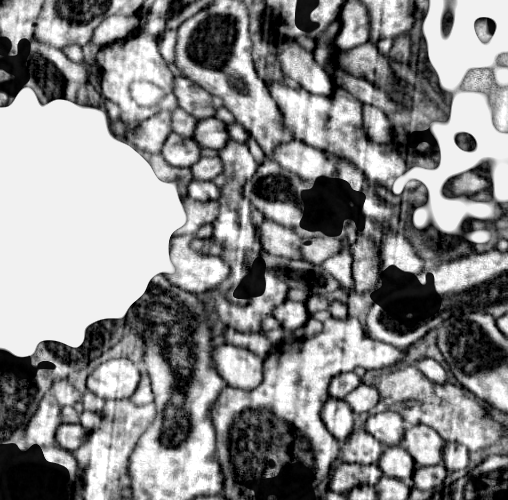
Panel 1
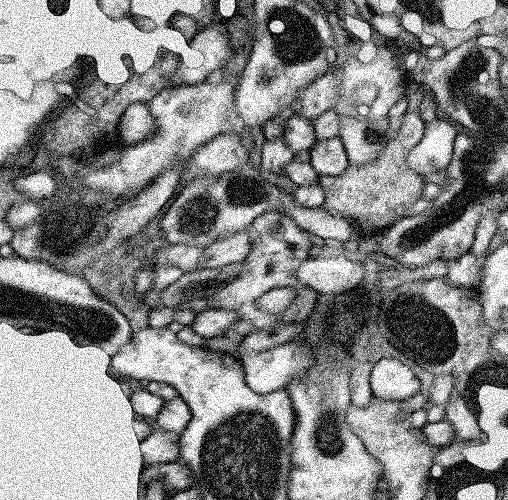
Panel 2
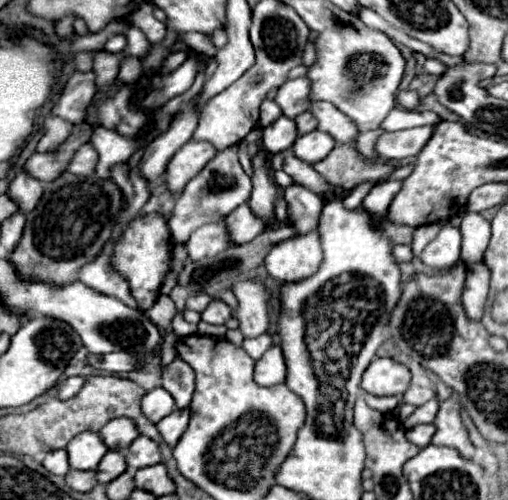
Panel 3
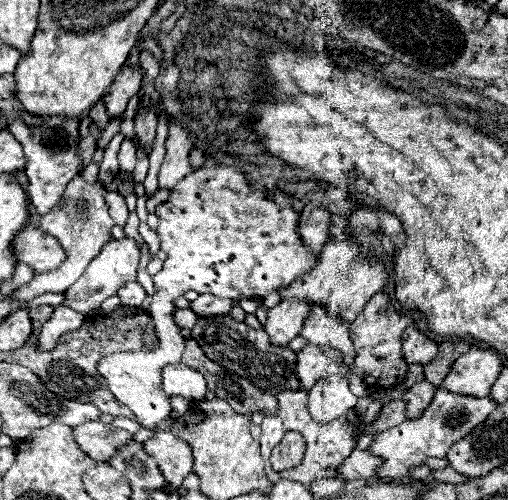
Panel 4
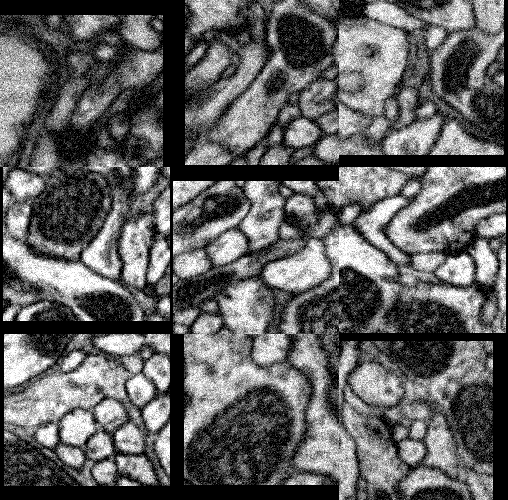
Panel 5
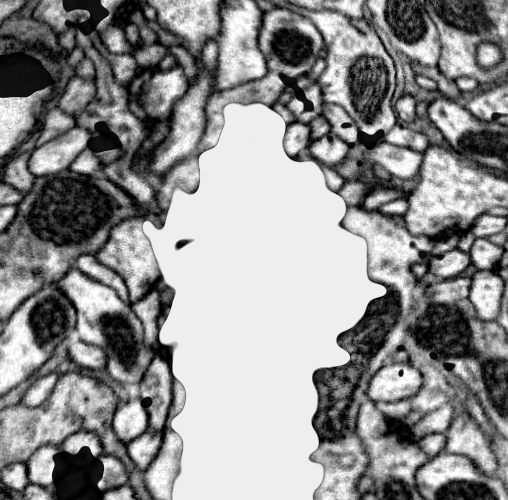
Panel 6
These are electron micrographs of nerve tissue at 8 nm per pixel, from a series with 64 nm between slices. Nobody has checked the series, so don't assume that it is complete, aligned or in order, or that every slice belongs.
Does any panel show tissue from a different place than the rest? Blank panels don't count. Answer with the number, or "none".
4

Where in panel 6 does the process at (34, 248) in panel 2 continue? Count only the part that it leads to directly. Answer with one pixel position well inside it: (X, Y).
(4, 218)

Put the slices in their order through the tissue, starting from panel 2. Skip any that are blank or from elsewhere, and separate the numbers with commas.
2, 1, 5, 3, 6

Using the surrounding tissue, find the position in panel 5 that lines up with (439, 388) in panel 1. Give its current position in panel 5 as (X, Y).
(70, 372)

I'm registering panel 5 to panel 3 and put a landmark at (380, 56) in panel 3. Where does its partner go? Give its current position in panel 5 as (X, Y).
(380, 42)

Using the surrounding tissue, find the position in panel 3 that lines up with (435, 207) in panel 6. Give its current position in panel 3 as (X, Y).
(429, 182)

